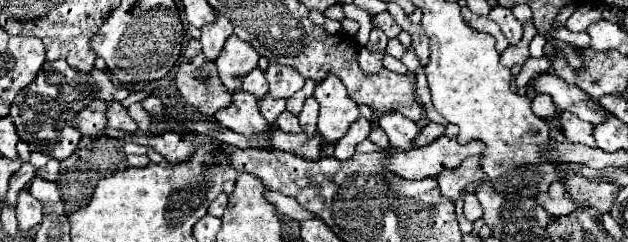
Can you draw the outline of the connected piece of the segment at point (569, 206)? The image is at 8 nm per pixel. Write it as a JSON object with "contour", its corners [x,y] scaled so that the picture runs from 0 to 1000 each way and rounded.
{"contour":[[[884,748],[874,789],[868,798],[858,798],[855,814],[855,839],[877,888],[906,888],[912,864],[922,864],[925,847],[916,847],[906,806],[896,789],[896,756],[893,748]]]}

